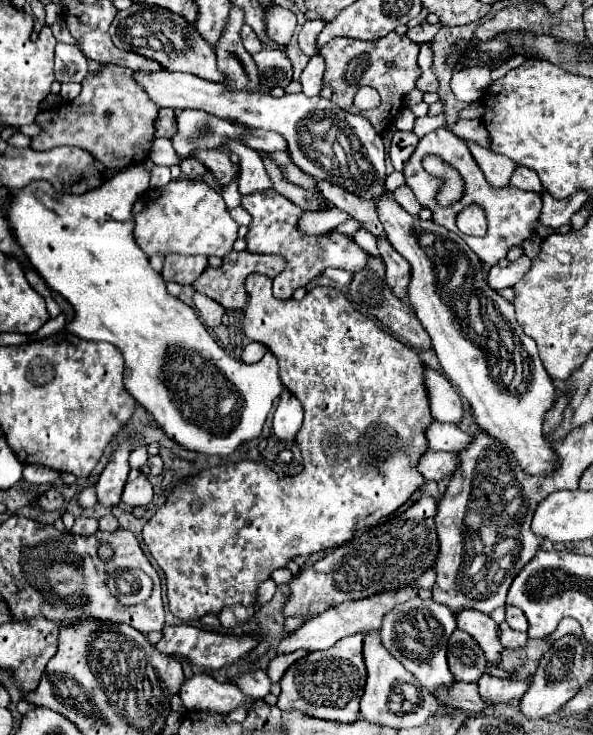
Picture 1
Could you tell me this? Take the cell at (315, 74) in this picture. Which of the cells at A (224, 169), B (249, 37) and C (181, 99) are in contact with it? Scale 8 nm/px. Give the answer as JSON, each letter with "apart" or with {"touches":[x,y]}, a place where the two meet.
{"A":"apart","B":"apart","C":{"touches":[309,96]}}

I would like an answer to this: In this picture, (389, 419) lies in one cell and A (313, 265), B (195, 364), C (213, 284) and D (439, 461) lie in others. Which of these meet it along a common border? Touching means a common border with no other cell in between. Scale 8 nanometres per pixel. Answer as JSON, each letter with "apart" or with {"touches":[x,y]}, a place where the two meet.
{"A":{"touches":[275,296]},"B":{"touches":[278,367]},"C":{"touches":[245,286]},"D":{"touches":[417,462]}}

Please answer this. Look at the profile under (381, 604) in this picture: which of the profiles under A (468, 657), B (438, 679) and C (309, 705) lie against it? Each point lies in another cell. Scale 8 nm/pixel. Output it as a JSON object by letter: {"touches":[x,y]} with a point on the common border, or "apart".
{"A":"apart","B":{"touches":[393,608]},"C":{"touches":[337,642]}}

